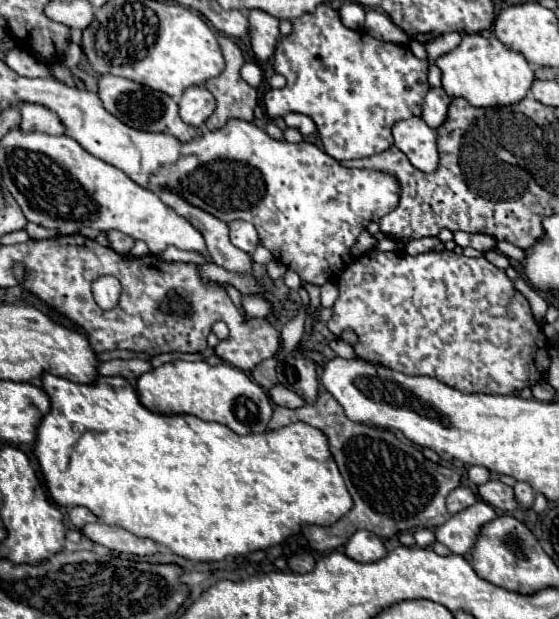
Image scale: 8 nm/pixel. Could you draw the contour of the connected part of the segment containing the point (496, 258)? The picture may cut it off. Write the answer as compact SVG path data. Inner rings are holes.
M497 249L487 251L487 253L485 253L485 257L487 257L495 267L499 267L499 269L507 269L507 267L509 267L509 259L507 259L501 251L497 251Z

